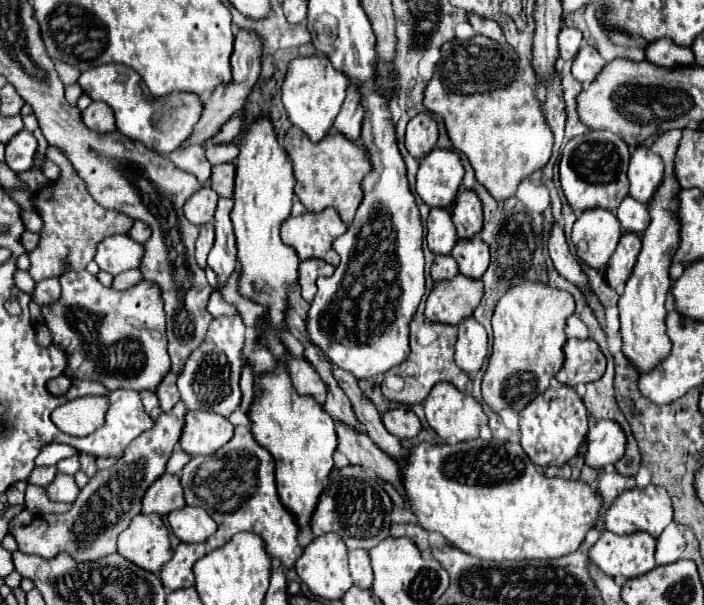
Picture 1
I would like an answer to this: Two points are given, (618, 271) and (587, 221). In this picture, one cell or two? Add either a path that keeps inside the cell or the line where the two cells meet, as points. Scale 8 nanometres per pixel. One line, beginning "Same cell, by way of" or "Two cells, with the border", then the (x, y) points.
Two cells, with the border (604, 271), (607, 268), (608, 262), (610, 261), (612, 254), (614, 254), (616, 248), (618, 247), (618, 242), (622, 237), (623, 231)

